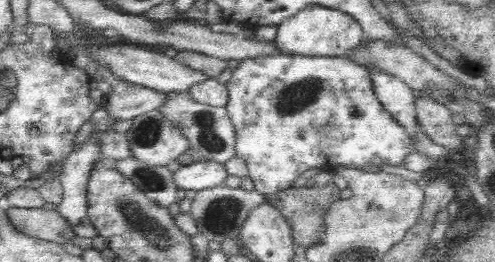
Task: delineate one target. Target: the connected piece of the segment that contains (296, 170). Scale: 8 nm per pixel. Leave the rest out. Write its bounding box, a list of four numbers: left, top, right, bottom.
[226,54,414,196]

